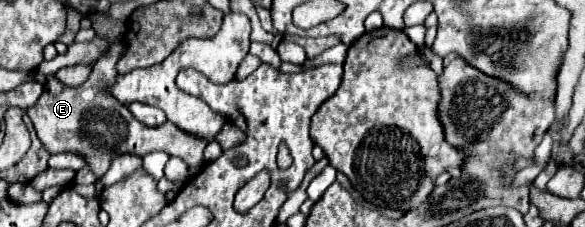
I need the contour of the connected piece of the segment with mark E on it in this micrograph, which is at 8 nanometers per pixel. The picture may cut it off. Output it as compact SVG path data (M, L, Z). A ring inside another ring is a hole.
M114 43L106 57L102 57L94 67L90 77L80 87L66 87L58 83L58 79L48 77L46 89L38 103L28 111L34 129L44 143L46 151L52 155L56 153L78 153L84 155L90 163L90 169L94 175L102 177L104 171L110 167L110 157L120 153L136 153L140 157L152 153L152 151L166 151L174 157L180 157L188 167L200 165L204 147L208 145L208 139L200 139L196 135L188 135L186 131L180 131L174 123L166 121L162 127L142 127L138 119L122 103L118 103L112 95L106 95L106 87L114 83L116 79L116 63L122 57L124 45Z

